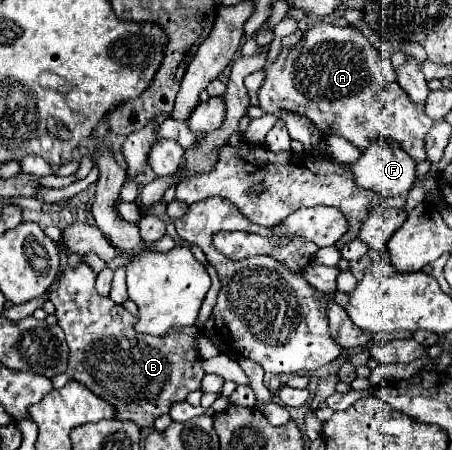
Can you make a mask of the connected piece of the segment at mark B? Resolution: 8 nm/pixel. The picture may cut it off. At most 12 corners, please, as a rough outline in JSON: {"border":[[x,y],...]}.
{"border":[[65,268],[49,294],[69,380],[153,426],[201,386],[201,330],[161,338]]}

